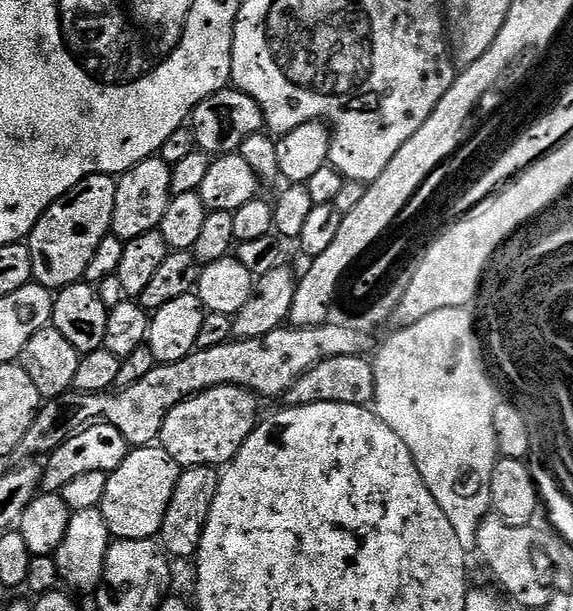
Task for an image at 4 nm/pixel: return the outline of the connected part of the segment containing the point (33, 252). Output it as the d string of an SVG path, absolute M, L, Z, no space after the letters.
M89 175L72 185L41 212L30 232L27 245L32 281L57 292L78 283L87 272L97 246L110 233L109 206L114 183L109 175Z

